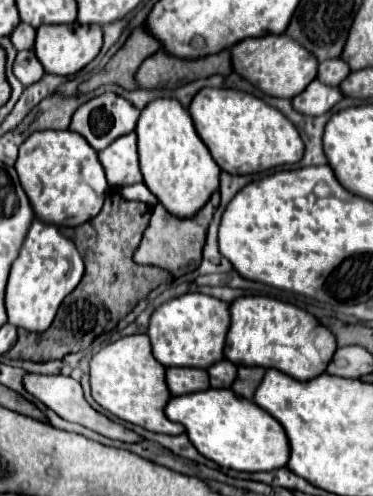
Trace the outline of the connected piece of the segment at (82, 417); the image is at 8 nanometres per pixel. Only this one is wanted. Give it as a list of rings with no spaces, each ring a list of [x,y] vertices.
[[[27,374],[23,378],[23,386],[29,394],[33,394],[37,400],[41,400],[47,408],[51,408],[53,412],[57,412],[63,420],[69,420],[69,422],[77,422],[93,432],[99,432],[107,438],[115,438],[115,440],[121,440],[121,442],[127,442],[127,444],[135,444],[137,440],[143,440],[139,434],[135,434],[133,430],[125,428],[123,424],[117,424],[113,420],[109,420],[107,416],[103,416],[101,412],[93,410],[89,406],[89,402],[85,400],[83,396],[83,390],[81,390],[81,384],[69,376],[39,376],[39,374]]]

